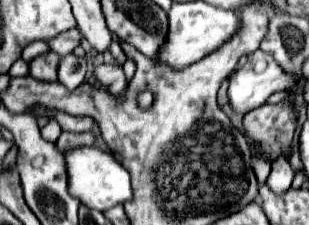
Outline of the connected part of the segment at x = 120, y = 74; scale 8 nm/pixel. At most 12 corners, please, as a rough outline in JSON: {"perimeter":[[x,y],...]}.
{"perimeter":[[102,63],[94,77],[108,93],[126,87],[122,67]]}

